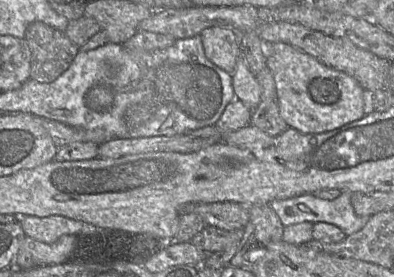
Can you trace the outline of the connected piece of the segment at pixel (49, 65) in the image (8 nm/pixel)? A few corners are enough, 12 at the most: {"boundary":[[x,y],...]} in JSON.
{"boundary":[[27,27],[30,78],[61,76],[80,50],[65,32]]}

